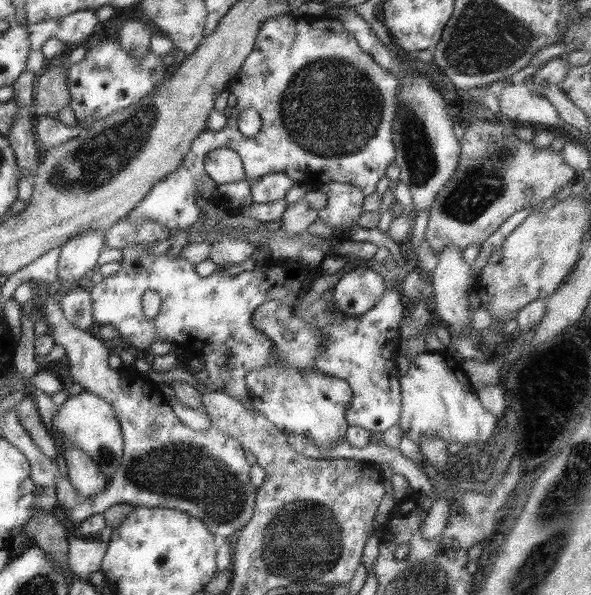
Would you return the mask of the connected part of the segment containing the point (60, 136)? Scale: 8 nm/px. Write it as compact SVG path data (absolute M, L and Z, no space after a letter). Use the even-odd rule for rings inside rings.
M42 117L36 119L33 129L36 142L43 151L78 136L84 131L84 126L81 126L81 122L74 126L66 126L58 119Z

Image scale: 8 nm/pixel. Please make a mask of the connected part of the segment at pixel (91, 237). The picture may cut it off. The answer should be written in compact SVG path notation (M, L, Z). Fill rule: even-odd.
M89 230L67 240L61 246L57 264L57 291L77 286L80 278L92 273L104 246L105 235L100 230Z

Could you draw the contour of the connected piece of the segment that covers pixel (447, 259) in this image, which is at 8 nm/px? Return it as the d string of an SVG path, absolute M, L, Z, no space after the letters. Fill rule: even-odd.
M451 246L441 250L437 255L437 265L432 271L432 287L434 295L434 311L440 319L443 326L446 326L453 334L460 334L463 326L470 323L470 302L468 302L468 292L474 283L472 279L471 265L468 265L463 259L462 250Z

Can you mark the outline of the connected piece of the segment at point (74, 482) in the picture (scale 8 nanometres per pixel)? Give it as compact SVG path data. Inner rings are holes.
M65 447L64 458L68 467L67 479L82 498L98 496L106 490L108 477L82 451Z

